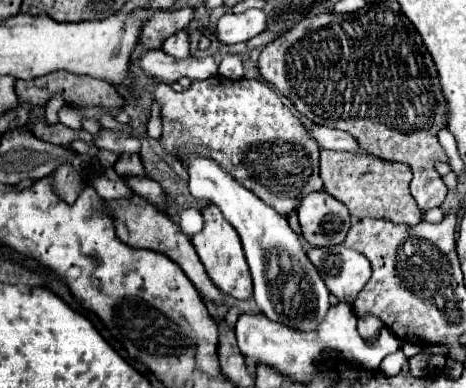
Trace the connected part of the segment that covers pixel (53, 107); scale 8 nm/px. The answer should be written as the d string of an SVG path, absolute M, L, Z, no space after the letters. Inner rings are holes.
M55 95L46 105L45 108L45 122L49 124L57 124L59 118L57 118L57 112L61 110L61 106L64 106L65 102L60 95Z

